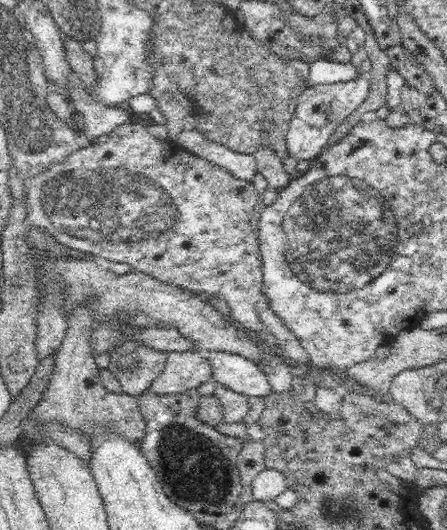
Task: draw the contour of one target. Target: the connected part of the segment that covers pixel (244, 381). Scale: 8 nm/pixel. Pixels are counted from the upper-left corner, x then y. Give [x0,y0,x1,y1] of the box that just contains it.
[204,351,271,397]

